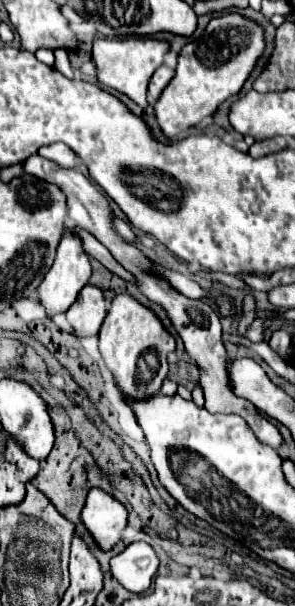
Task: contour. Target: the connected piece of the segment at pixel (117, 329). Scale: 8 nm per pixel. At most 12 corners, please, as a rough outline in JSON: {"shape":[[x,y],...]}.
{"shape":[[117,295],[99,351],[127,399],[167,377],[175,339],[153,311]]}

